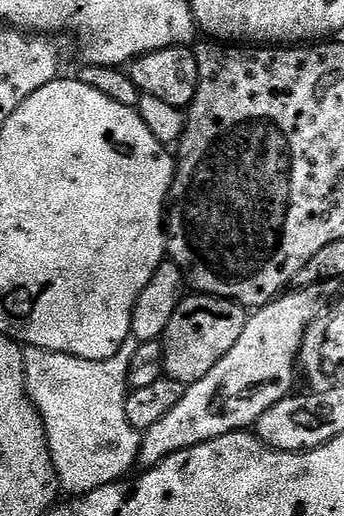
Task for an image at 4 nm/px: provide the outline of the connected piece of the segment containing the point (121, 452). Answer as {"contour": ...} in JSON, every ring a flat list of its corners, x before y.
{"contour":[[125,345,113,357,89,361,40,347,27,347,23,352,23,382,27,384,27,395,43,419,43,427,47,430,47,447,51,450,59,485,64,492,68,491,68,496,87,495,93,489,118,483,131,466,136,466,141,432,129,425,129,417,125,417,125,401,129,390,127,370,131,353,132,348]]}

